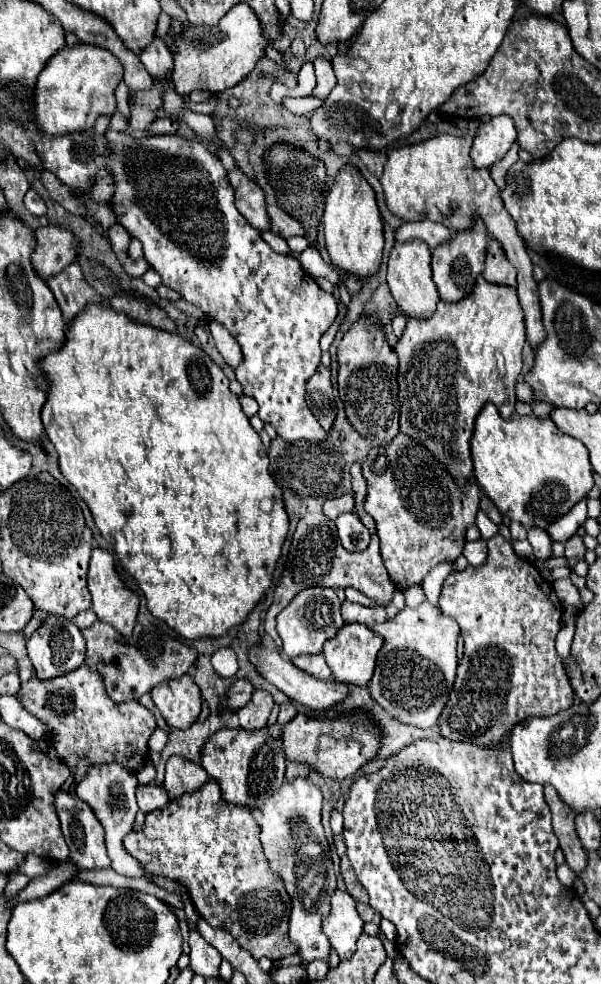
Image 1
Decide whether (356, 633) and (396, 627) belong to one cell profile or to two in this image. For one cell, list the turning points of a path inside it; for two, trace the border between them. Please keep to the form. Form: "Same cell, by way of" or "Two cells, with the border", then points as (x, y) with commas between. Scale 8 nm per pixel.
Two cells, with the border (369, 686), (369, 682), (372, 680), (375, 671), (378, 653), (380, 652), (380, 649), (383, 647), (383, 639), (372, 628)

